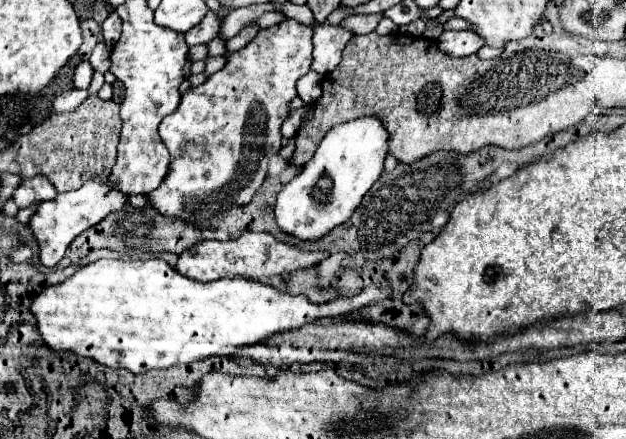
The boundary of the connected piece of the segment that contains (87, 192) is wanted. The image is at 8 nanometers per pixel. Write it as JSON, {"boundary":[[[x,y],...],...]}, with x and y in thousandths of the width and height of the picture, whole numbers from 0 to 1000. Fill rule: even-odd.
{"boundary":[[[145,405],[126,433],[91,442],[85,456],[75,456],[75,460],[62,465],[62,478],[50,497],[46,515],[53,519],[56,542],[62,551],[62,569],[65,569],[62,588],[65,588],[65,597],[72,606],[78,606],[78,610],[94,601],[104,569],[107,569],[107,560],[113,556],[113,547],[120,538],[126,538],[139,519],[152,515],[155,506],[161,506],[171,487],[196,478],[203,469],[203,451],[206,451],[206,442],[200,442],[200,437],[187,433],[184,424],[177,424],[174,410],[165,415],[158,405]]]}

